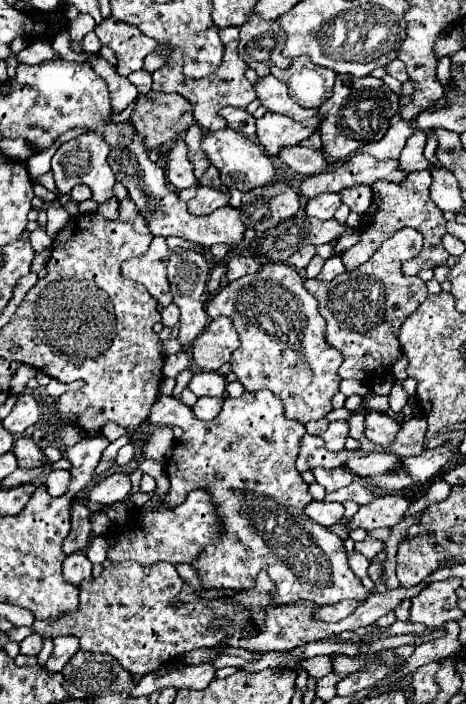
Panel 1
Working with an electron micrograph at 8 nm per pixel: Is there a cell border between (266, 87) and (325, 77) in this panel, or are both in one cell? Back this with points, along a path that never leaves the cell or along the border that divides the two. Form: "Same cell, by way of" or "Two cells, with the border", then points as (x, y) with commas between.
Two cells, with the border (271, 74), (286, 84), (290, 97), (300, 107), (318, 109)

